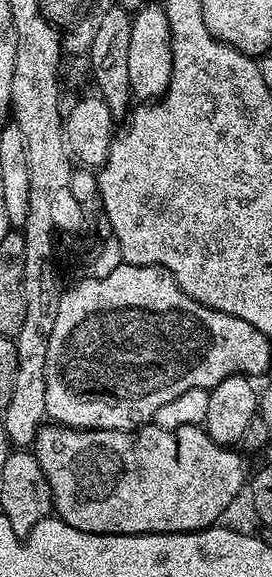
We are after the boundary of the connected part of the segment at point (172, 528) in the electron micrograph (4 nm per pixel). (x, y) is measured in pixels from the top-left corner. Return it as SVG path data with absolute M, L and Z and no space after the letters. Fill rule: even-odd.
M57 423L43 424L42 430L36 435L32 446L34 457L40 463L48 479L48 485L54 496L53 512L62 518L64 523L89 533L195 533L197 529L208 529L219 524L222 512L238 497L238 492L248 485L246 461L234 447L217 445L206 433L205 428L197 425L180 427L179 429L161 429L158 425L147 423L133 431L124 429L68 429Z

